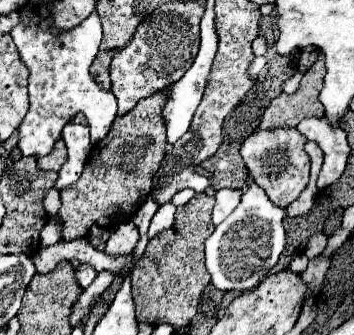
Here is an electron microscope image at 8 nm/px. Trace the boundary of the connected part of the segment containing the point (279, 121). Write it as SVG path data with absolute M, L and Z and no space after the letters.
M319 54L315 66L311 66L311 70L305 72L297 92L281 94L269 104L259 128L263 130L293 128L307 116L323 118L323 106L319 102L323 78L325 78L325 58L323 54Z

